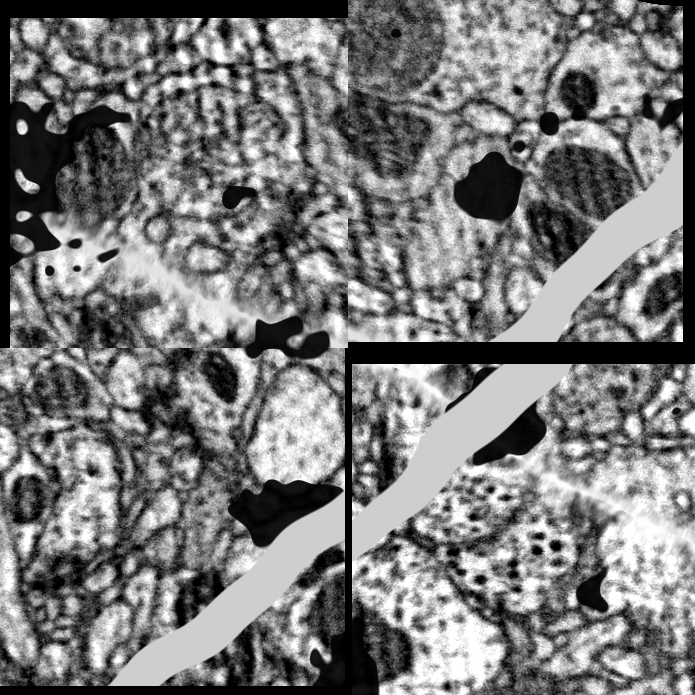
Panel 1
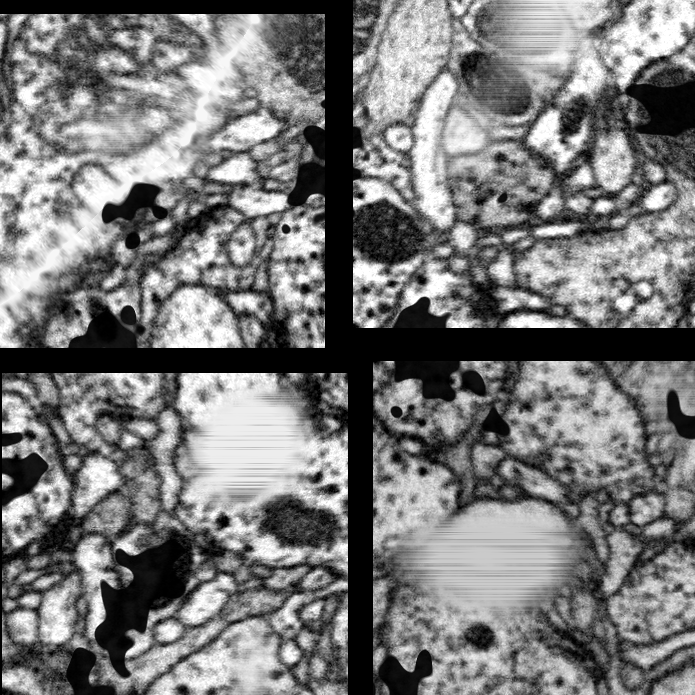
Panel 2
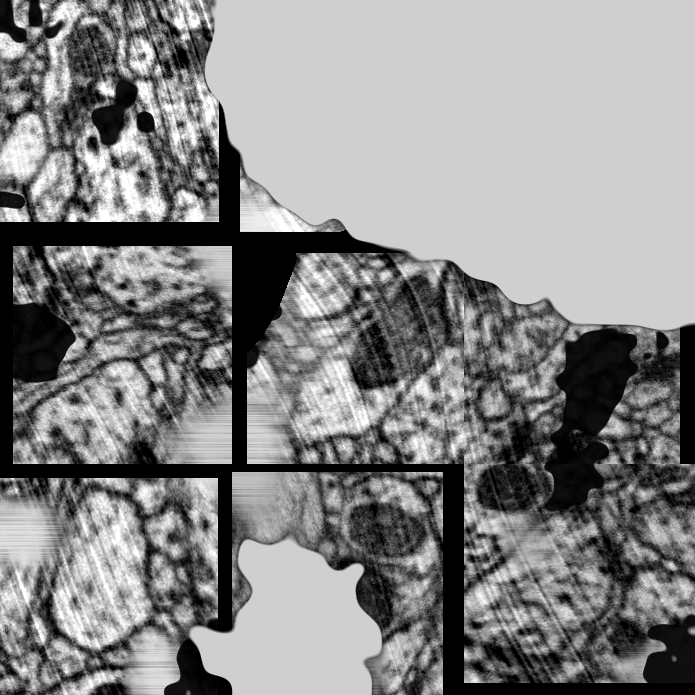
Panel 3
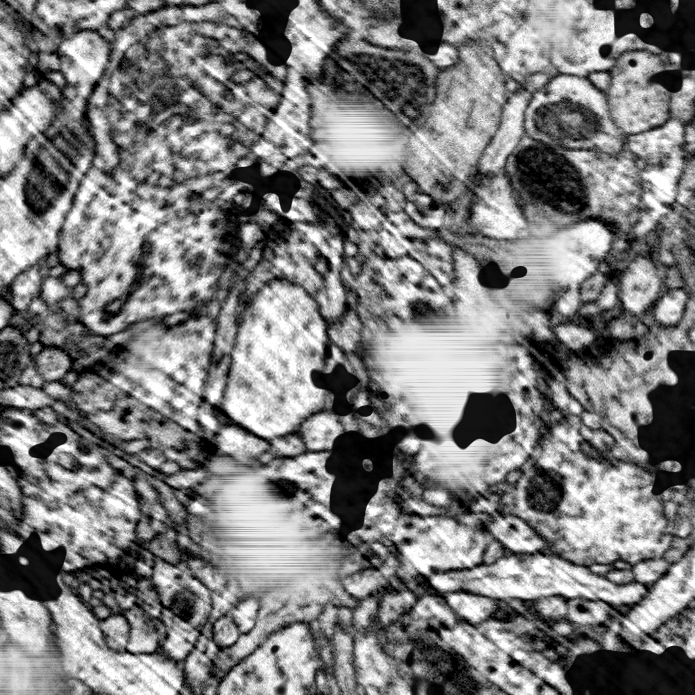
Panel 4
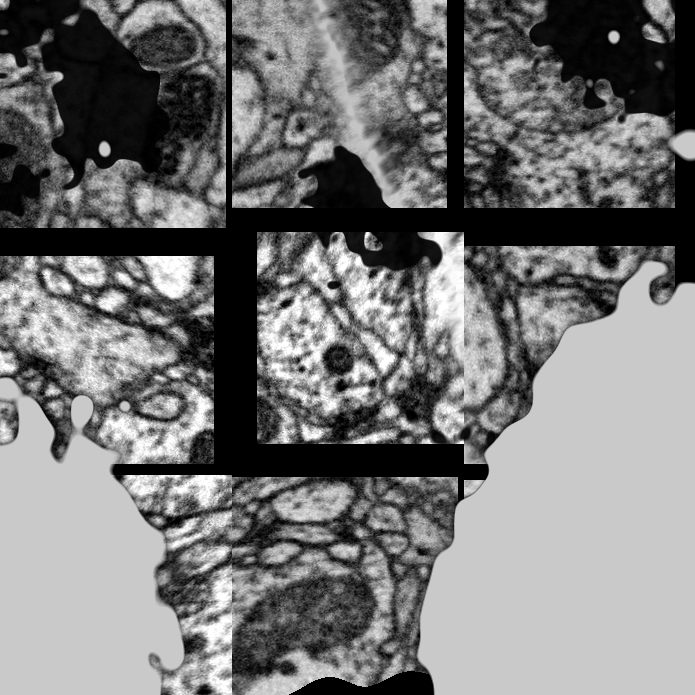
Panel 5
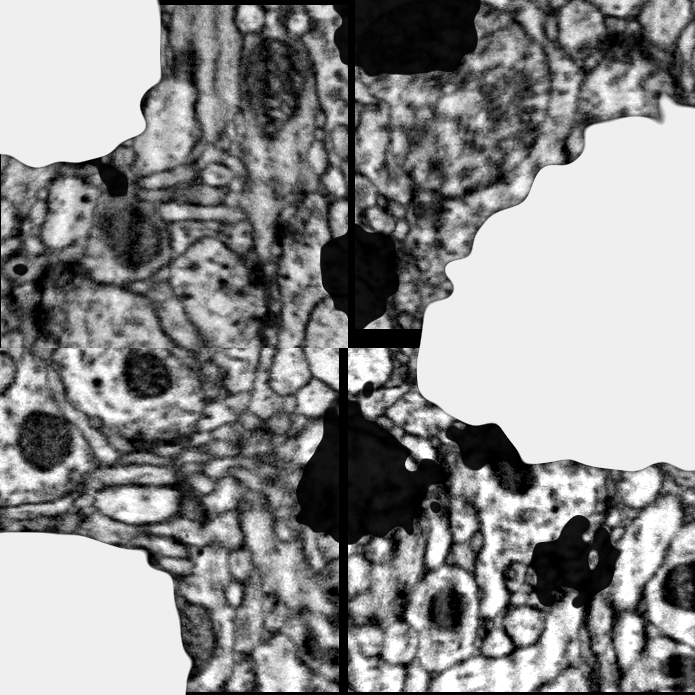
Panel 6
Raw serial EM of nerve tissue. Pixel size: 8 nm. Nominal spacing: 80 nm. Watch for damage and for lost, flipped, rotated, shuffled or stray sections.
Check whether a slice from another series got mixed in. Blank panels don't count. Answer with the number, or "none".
none

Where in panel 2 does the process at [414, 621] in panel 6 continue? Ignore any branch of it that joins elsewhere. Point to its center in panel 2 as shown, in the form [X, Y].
[92, 553]

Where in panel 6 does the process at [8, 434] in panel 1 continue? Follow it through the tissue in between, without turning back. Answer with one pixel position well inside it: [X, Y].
[640, 479]

